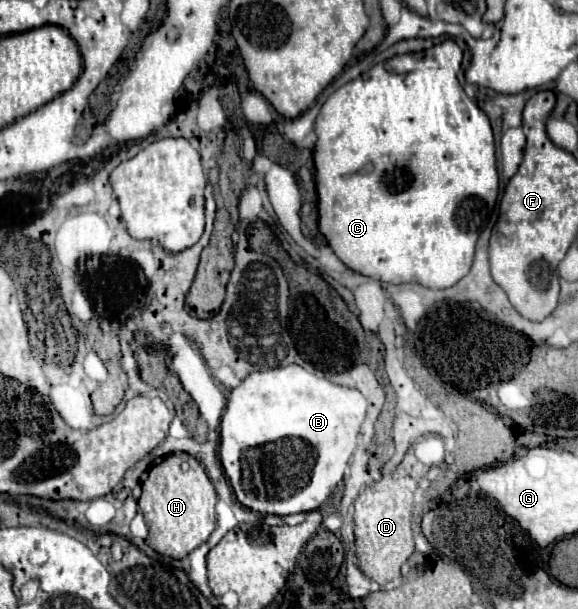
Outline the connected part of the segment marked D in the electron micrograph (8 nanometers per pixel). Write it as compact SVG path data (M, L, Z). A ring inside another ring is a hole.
M408 454L408 458L396 468L396 472L384 476L380 482L374 482L354 502L354 536L356 536L358 568L362 570L364 576L368 576L370 580L378 582L380 586L400 578L402 564L414 552L414 538L412 538L412 528L410 528L410 522L412 522L412 496L414 496L414 490L418 486L418 480L422 478L424 472L428 472L428 468L424 464L420 464L418 460L410 458L410 456L412 454Z

